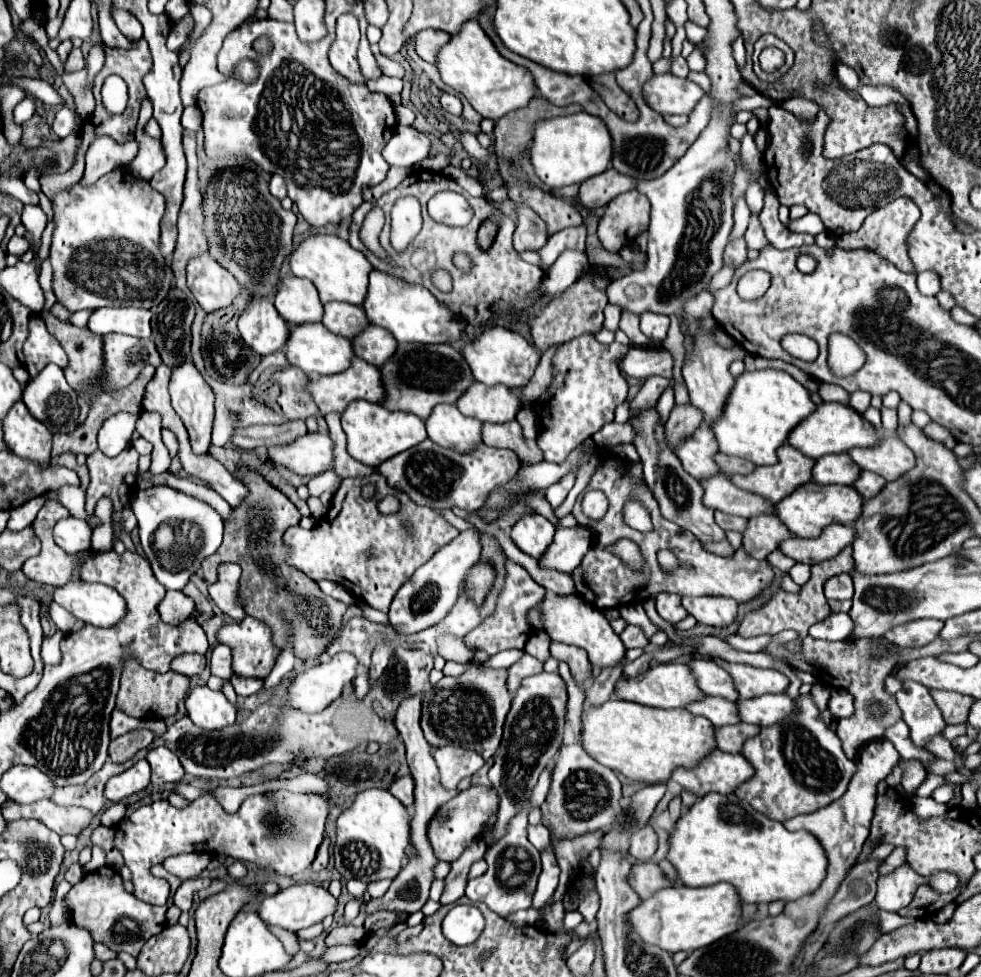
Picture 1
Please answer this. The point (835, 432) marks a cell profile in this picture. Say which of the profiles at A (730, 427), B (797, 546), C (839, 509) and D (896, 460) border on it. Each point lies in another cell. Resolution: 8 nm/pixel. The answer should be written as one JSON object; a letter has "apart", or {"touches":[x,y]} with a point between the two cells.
{"A":{"touches":[800,422]},"B":"apart","C":"apart","D":{"touches":[865,446]}}

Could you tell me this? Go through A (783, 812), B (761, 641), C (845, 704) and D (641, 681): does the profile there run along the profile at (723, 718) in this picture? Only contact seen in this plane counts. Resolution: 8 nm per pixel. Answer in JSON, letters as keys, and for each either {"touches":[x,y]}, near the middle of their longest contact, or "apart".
{"A":"apart","B":"apart","C":"apart","D":{"touches":[694,701]}}

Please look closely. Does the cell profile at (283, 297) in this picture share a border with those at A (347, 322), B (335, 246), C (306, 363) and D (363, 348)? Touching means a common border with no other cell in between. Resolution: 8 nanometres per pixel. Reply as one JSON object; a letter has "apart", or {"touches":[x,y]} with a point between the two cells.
{"A":{"touches":[322,313]},"B":{"touches":[311,283]},"C":{"touches":[304,323]},"D":"apart"}

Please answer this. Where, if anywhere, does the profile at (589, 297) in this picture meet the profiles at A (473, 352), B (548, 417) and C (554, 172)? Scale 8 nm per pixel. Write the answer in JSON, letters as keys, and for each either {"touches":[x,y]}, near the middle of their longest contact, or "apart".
{"A":{"touches":[535,350]},"B":{"touches":[575,337]},"C":"apart"}

